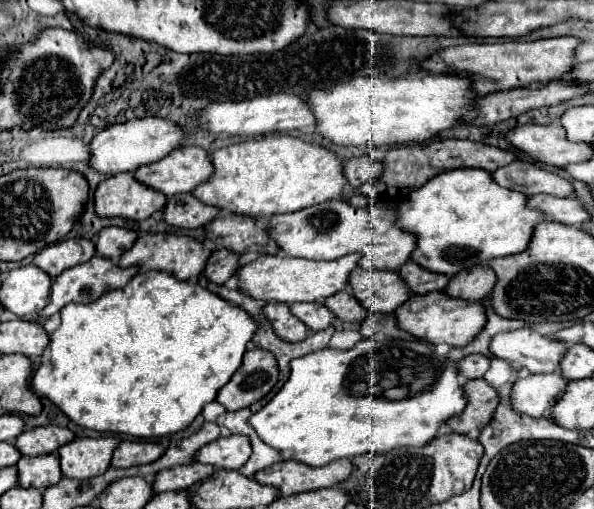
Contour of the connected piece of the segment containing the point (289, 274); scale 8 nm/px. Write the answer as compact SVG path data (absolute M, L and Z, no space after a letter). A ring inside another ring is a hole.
M260 256L258 260L244 264L236 274L240 278L240 290L248 296L264 302L322 302L334 292L350 290L350 272L358 266L358 256L342 256L338 260L306 260L288 256ZM280 294L280 296L276 296Z

